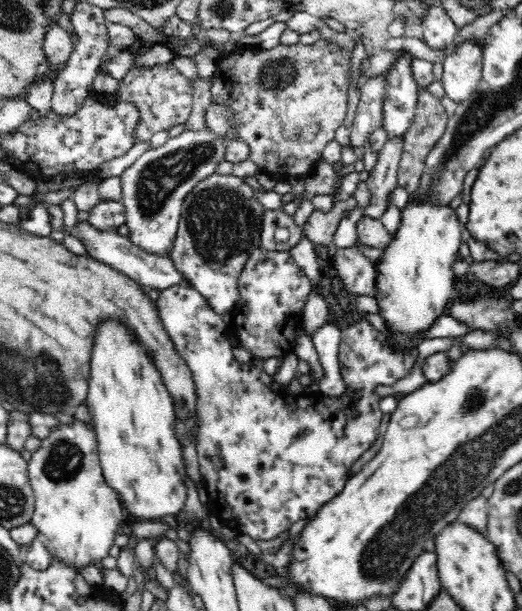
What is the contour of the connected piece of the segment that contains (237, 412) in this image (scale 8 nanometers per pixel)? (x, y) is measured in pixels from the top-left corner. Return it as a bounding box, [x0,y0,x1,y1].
[156,284,419,540]

